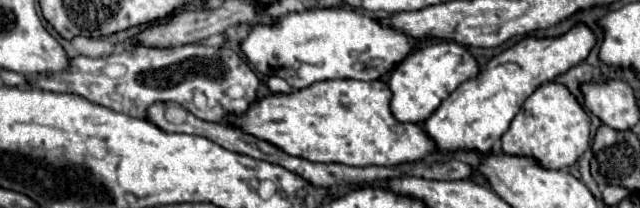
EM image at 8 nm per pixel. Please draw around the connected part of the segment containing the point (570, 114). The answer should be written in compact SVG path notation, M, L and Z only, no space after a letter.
M543 83L533 91L511 121L507 133L501 137L501 147L503 153L531 157L545 169L567 169L589 147L589 129L589 115L567 91L567 87L559 83Z

